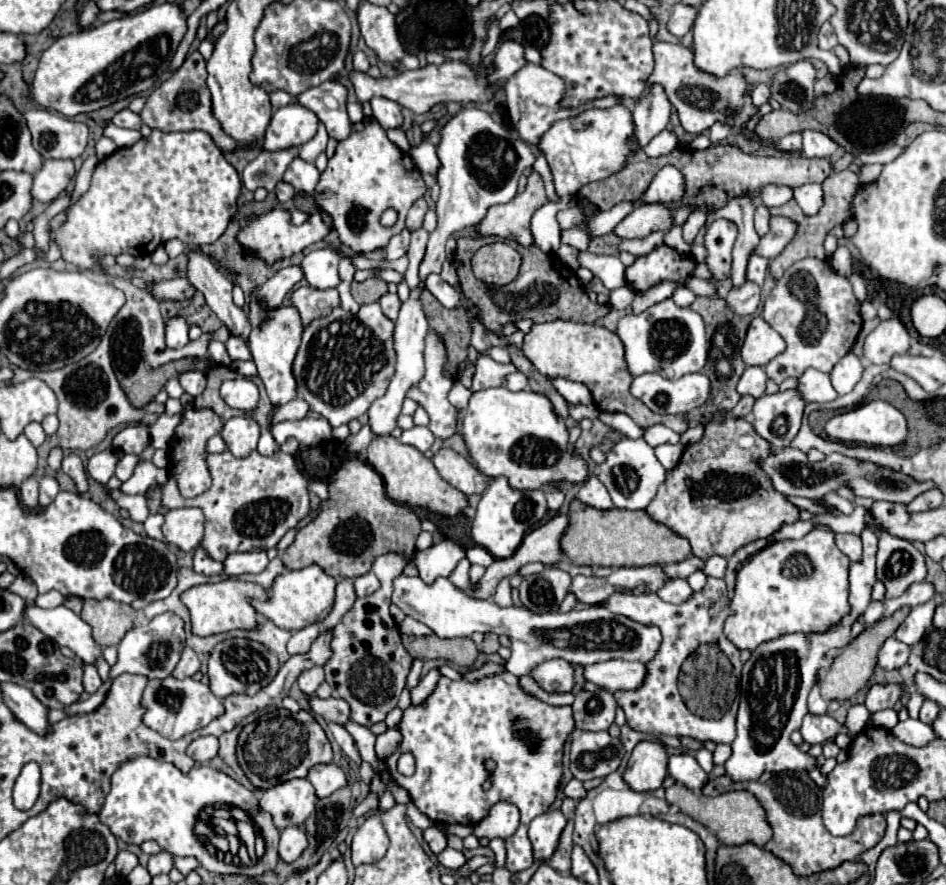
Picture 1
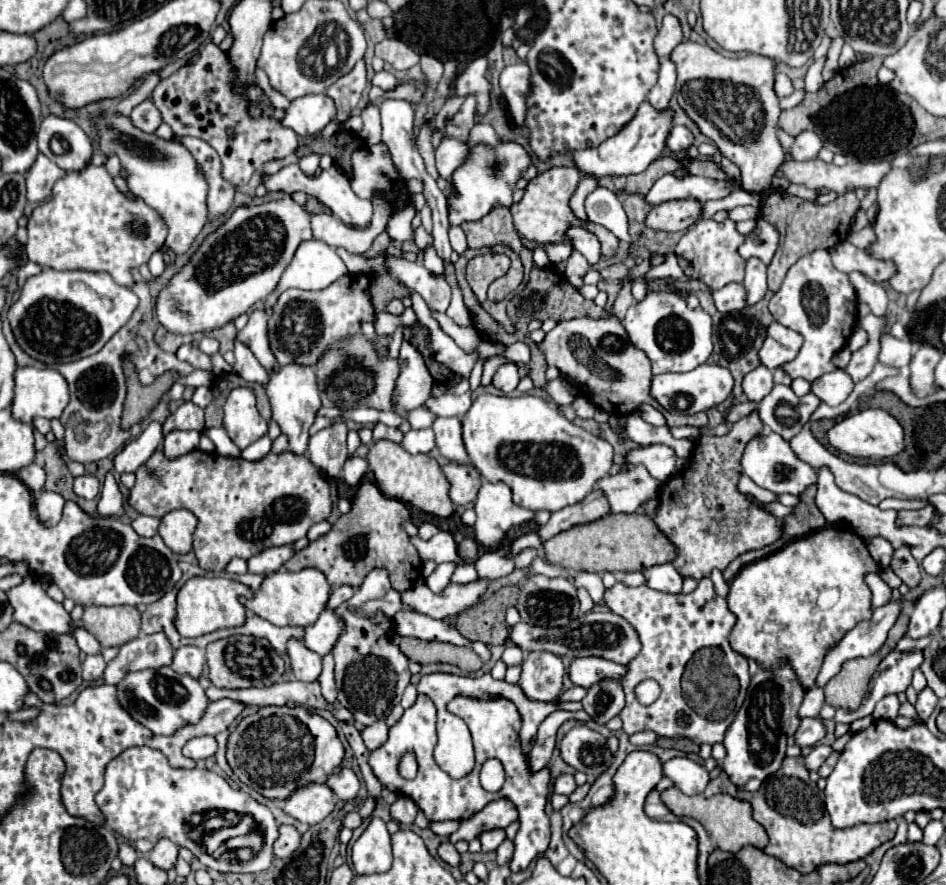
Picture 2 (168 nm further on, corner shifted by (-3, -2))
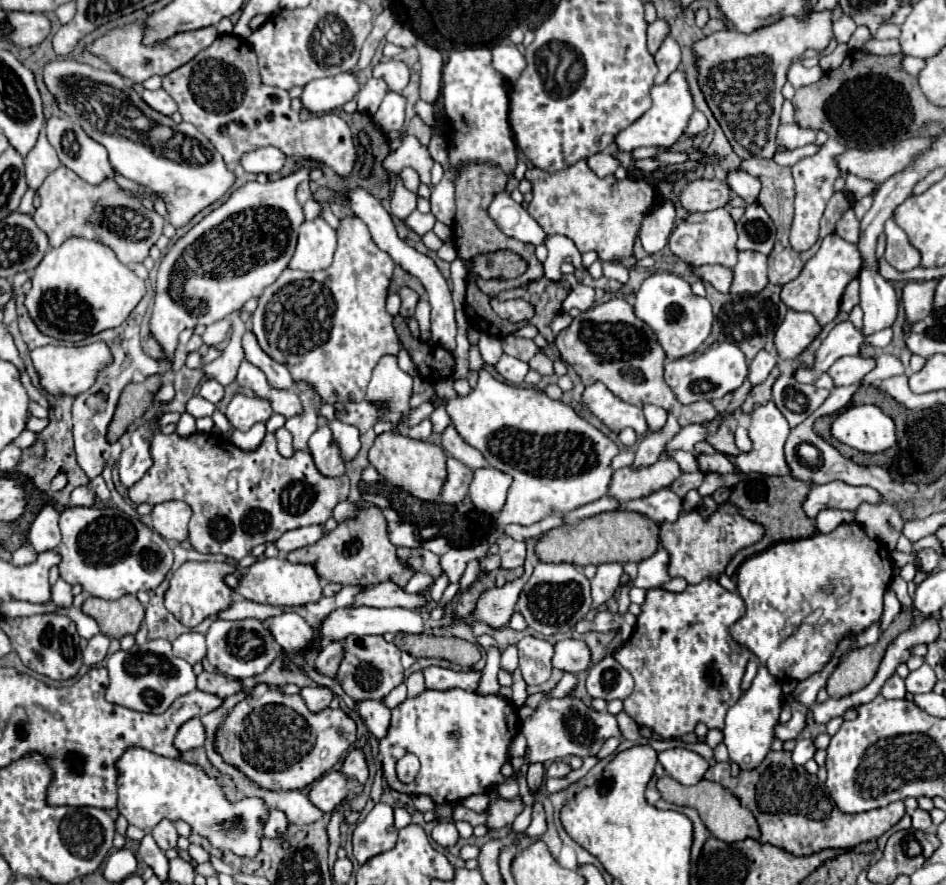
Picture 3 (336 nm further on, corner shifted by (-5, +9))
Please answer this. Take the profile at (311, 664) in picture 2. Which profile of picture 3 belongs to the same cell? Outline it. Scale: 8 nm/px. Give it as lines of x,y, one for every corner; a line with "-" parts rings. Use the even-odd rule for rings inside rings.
292,611
268,617
266,625
284,653
290,653
290,649
306,649
306,641
310,641
310,633
314,633
312,627

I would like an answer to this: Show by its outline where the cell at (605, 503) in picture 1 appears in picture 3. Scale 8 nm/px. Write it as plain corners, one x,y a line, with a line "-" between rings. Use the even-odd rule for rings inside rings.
670,413
670,415
668,415
666,425
664,425
660,431
654,431
654,433
646,435
646,437
644,437
644,441
640,441
638,451
636,451
634,467
654,465
654,463
660,459
660,455
662,455
662,451
664,451
666,443
668,443
668,441
670,441
670,439
672,439
680,429
682,429
682,427
680,427
680,423
678,423
678,421
676,421
676,417

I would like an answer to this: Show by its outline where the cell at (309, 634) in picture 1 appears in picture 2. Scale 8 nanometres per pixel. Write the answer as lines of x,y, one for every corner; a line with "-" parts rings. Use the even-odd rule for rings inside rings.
324,610
318,616
318,620
306,628
302,642
312,652
324,656
326,652
330,652
334,648
340,632
344,632
344,624
336,618
336,614
332,610

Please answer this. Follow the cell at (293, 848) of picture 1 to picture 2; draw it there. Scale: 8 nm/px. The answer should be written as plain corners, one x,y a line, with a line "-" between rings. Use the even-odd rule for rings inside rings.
280,826
280,836
274,844
274,854
278,858
288,858
300,848
300,832
294,826

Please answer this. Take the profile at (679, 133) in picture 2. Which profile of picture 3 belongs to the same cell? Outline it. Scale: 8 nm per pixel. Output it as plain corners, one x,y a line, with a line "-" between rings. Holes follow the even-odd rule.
696,111
694,113
694,117
690,119
690,125
686,127
686,135
700,135
700,133
704,133
708,129
708,119
706,119
706,115
702,113
702,111

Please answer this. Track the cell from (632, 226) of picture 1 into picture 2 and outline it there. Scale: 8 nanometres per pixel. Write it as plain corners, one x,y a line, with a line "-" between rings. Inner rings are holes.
672,200
662,202
654,206
646,216
646,226
652,230
664,230
664,232
678,232
686,230
690,224
694,224
700,216
702,208
696,200

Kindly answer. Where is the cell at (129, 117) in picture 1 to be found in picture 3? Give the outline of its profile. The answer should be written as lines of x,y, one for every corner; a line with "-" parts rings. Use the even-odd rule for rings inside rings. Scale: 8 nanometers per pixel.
164,89
144,91
144,93
142,93
142,99
144,99
152,109
156,109
156,111
160,111
160,113
164,113
164,115
172,115
172,113
176,113
176,109
178,109
176,101
174,101

